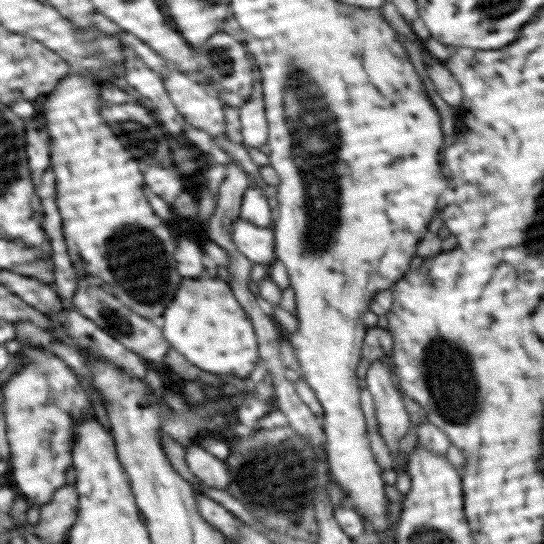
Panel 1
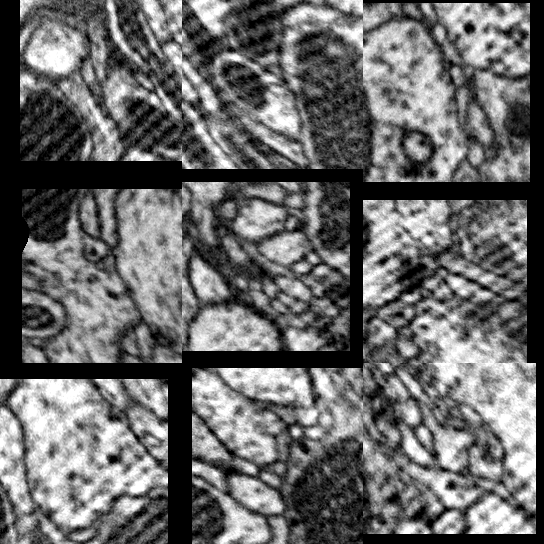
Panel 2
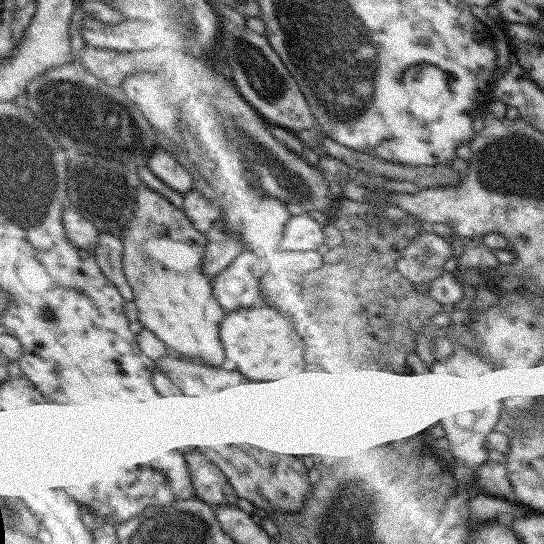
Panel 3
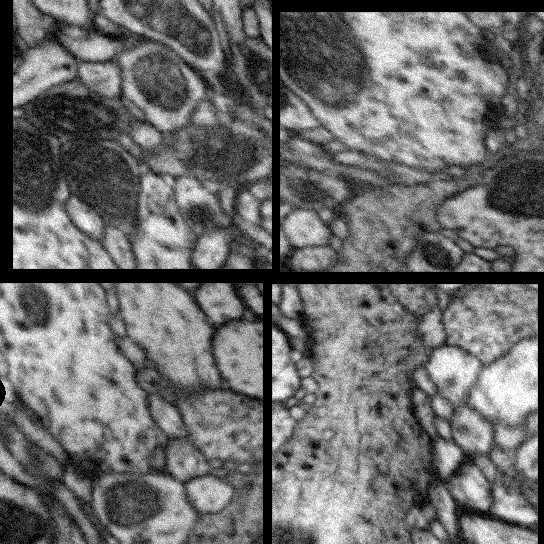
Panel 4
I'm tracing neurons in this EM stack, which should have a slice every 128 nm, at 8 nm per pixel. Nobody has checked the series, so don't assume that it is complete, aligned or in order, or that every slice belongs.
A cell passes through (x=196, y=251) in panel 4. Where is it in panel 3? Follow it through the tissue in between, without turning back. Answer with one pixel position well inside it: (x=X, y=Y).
(x=219, y=257)

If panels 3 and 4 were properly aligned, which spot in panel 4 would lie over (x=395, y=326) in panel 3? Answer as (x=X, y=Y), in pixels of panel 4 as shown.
(x=393, y=334)

